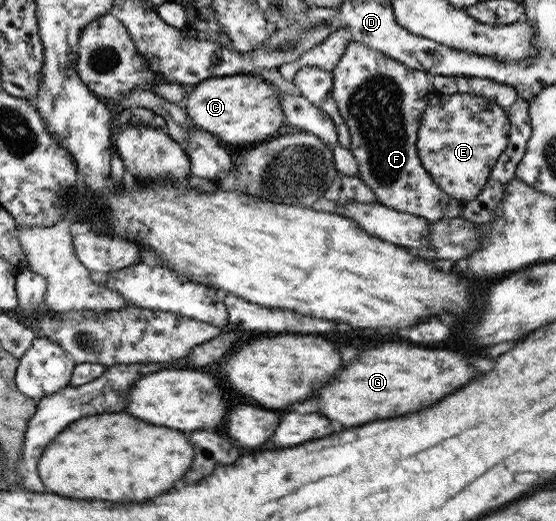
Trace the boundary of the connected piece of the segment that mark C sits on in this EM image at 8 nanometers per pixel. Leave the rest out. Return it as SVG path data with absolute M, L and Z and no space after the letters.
M239 74L225 78L210 78L189 88L183 108L189 119L203 131L212 133L218 140L243 146L267 139L275 131L285 127L285 119L278 90L271 89L258 75Z

